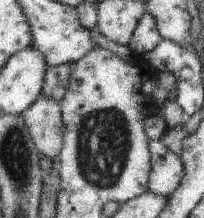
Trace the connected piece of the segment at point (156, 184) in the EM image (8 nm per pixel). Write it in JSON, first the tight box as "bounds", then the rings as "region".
{"bounds":[148,140,185,198],"region":[[[148,140],[151,151],[149,191],[169,198],[180,186],[185,164],[162,140]]]}

